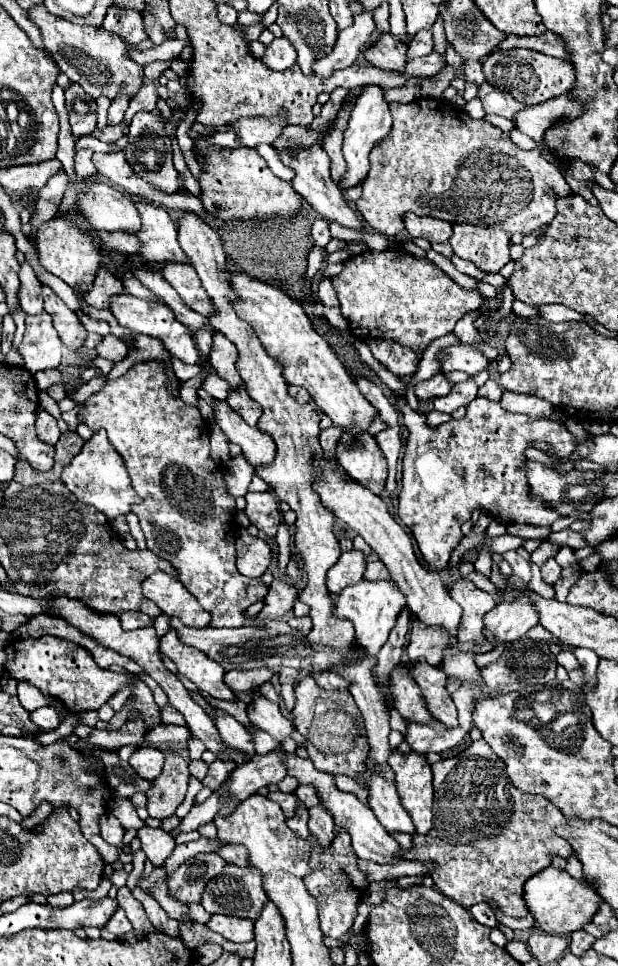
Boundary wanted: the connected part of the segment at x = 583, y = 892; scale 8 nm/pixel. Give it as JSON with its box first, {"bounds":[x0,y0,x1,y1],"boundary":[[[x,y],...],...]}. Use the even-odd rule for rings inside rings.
{"bounds":[524,866,602,934],"boundary":[[[548,866],[546,870],[534,874],[524,886],[524,898],[530,906],[530,914],[536,920],[536,928],[548,932],[548,934],[572,934],[574,930],[588,924],[594,914],[598,912],[602,898],[598,896],[598,890],[588,880],[576,880],[566,870]]]}

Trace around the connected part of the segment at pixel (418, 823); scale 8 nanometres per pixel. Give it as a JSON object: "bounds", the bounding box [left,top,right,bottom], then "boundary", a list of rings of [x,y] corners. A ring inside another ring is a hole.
{"bounds":[388,750,432,834],"boundary":[[[394,750],[388,758],[396,772],[396,788],[400,804],[410,814],[416,832],[426,834],[432,828],[432,770],[424,756]]]}

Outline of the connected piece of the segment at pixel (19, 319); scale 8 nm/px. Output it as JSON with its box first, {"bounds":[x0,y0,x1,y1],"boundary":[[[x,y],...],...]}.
{"bounds":[12,307,26,349],"boundary":[[[19,307],[14,314],[12,314],[14,322],[16,324],[16,330],[12,342],[13,349],[18,348],[21,340],[23,339],[23,333],[25,331],[25,318],[26,313]]]}

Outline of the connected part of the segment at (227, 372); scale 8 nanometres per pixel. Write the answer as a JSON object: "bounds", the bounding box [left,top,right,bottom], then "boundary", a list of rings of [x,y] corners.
{"bounds":[210,332,242,388],"boundary":[[[216,332],[210,350],[210,364],[216,370],[216,374],[230,384],[230,388],[242,384],[242,378],[236,370],[236,360],[238,360],[238,348],[222,332]]]}

